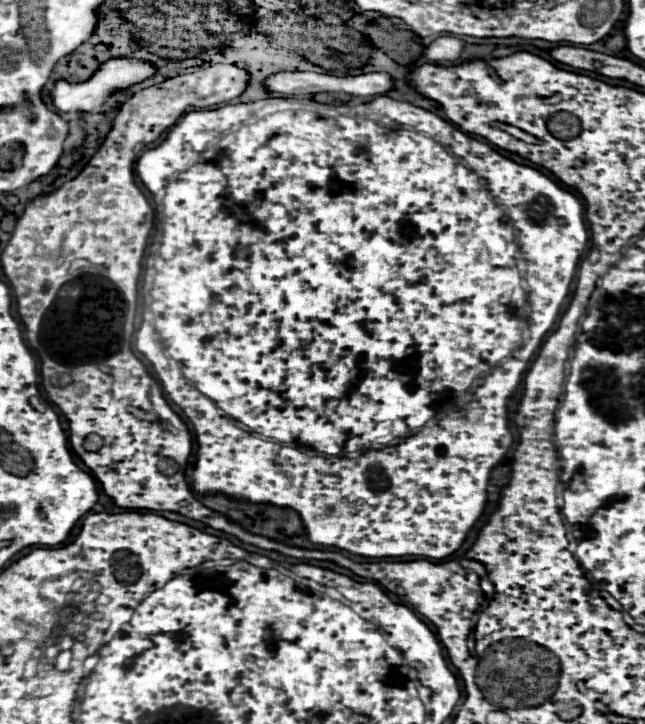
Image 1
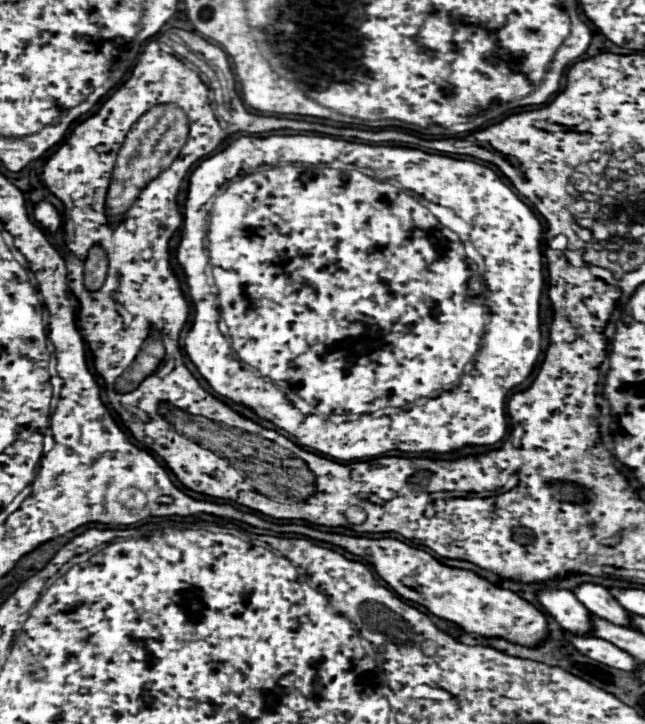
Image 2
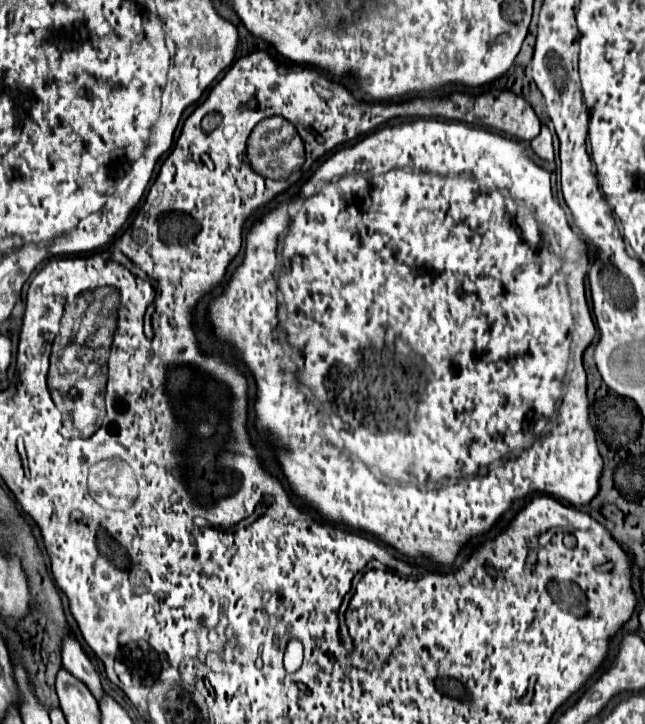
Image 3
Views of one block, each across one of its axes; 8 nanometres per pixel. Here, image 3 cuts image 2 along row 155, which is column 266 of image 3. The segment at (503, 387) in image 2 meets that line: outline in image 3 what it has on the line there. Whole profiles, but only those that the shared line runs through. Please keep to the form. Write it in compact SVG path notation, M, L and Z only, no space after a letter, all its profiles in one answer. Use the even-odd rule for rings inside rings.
M417 118L408 124L376 129L373 134L366 135L355 145L343 147L319 166L300 187L297 196L274 208L260 222L256 222L246 238L244 262L232 274L232 280L228 282L220 298L210 304L208 320L212 322L218 340L230 348L233 357L250 366L258 384L256 426L278 446L278 460L282 464L282 470L292 490L302 498L302 502L318 510L328 520L362 528L374 534L382 542L398 548L408 558L428 556L436 564L450 566L458 550L472 536L488 532L494 522L510 508L512 500L524 498L532 492L542 492L558 496L572 506L580 506L588 504L598 492L602 458L598 452L597 435L590 428L587 375L583 365L583 353L597 334L585 296L586 272L590 268L589 251L589 246L568 226L566 213L552 192L551 174L532 162L520 142L462 122ZM384 162L386 168L376 170L378 166L384 166ZM394 166L412 166L412 172ZM482 182L490 182L490 186L494 188L486 190ZM324 184L326 186L322 188ZM317 192L318 194L315 194ZM286 204L304 204L296 220L292 222ZM286 228L288 234L282 250L286 264L280 268L278 278L278 246ZM278 288L288 308L284 331L280 326ZM284 332L288 342L300 352L296 356L296 364L304 370L304 384L310 386L312 394L318 396L318 400L342 400L344 408L338 408L338 404L330 404L328 418L338 428L338 432L342 432L346 448L346 452L342 450L342 454L346 456L346 460L338 462L338 458L332 458L330 452L336 450L336 446L326 446L330 442L324 440L320 434L320 414L316 406L306 400L298 378L286 366L288 358L284 350ZM374 470L378 470L380 474L376 474Z

